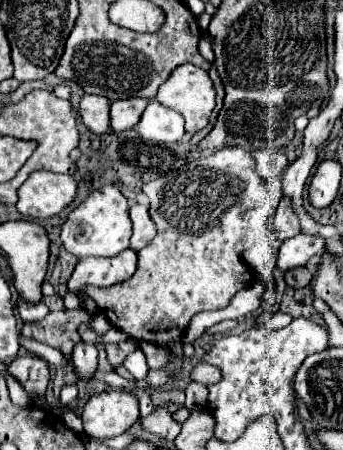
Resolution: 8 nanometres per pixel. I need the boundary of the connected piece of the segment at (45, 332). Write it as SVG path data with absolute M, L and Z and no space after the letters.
M79 307L75 311L53 311L37 323L23 325L21 335L51 345L65 355L71 353L75 341L79 341L77 327L81 323L93 323L93 319L95 315L85 307Z

